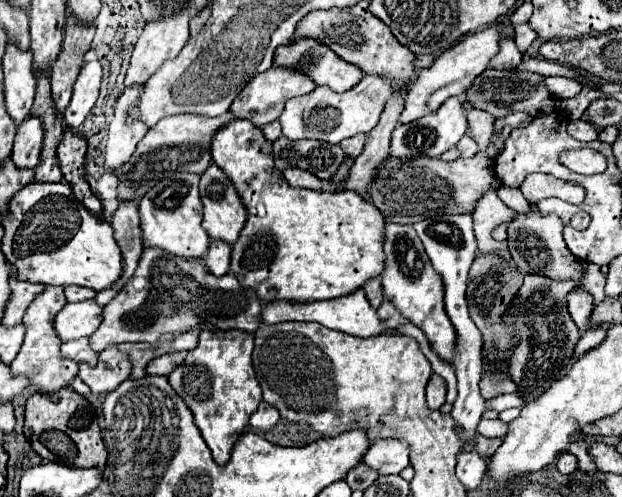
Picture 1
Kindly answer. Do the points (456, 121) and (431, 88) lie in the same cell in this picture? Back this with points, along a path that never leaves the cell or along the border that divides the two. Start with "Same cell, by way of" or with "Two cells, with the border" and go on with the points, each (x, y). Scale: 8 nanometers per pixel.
Two cells, with the border (399, 123), (407, 124), (422, 118), (422, 116), (427, 116), (441, 108), (442, 104), (451, 97), (462, 98)

